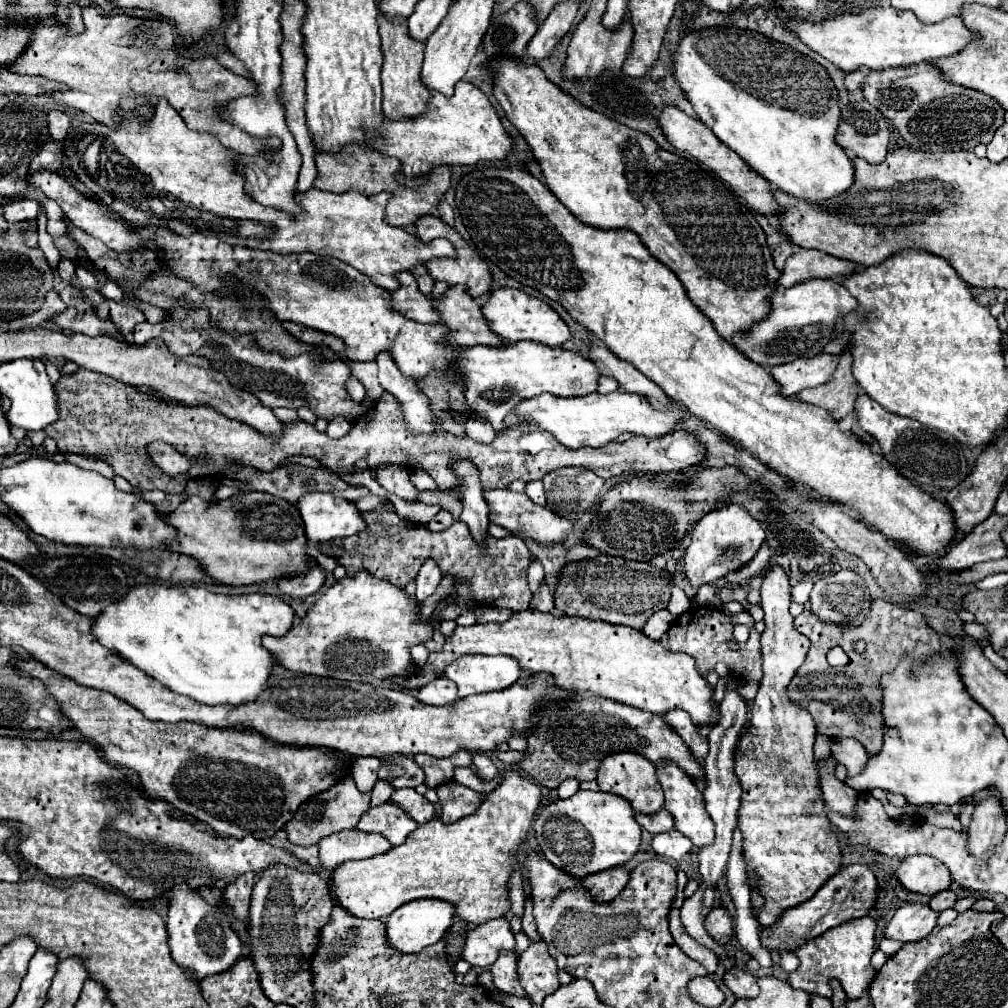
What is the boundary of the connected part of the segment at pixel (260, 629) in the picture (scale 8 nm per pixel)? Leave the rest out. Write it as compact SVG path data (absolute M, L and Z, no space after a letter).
M157 583L133 587L121 601L103 607L91 625L91 633L97 641L117 651L119 657L139 667L153 679L159 679L171 691L179 691L195 699L197 703L249 703L267 685L267 673L275 661L271 653L261 645L263 635L283 635L293 625L293 609L275 595L251 593L251 595L217 595L201 587L163 587Z

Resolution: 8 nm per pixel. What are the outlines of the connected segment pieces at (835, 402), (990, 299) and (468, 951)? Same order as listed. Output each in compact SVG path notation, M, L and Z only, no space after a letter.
M845 351L839 359L833 377L825 385L803 389L801 393L797 393L797 399L823 407L835 421L843 419L847 413L853 411L859 393L859 385L851 373L851 363L853 363L851 353Z
M969 287L971 289L971 293L975 295L975 299L981 303L981 305L985 305L985 307L989 307L989 305L993 305L995 303L995 297L997 297L997 289L991 289L991 291L983 291L983 289L973 289L973 287Z
M499 917L487 921L483 927L469 931L461 959L465 959L475 969L485 969L495 963L497 955L503 949L513 949L513 947L515 947L515 937L509 929L509 923L503 917Z

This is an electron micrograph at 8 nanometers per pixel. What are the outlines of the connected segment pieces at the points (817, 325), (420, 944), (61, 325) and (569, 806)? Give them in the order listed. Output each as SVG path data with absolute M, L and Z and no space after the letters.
M809 279L789 289L777 287L769 297L771 311L767 319L755 323L751 331L739 331L731 337L731 343L747 359L763 365L765 369L791 363L797 357L815 357L833 339L833 327L837 317L851 313L857 301L835 279Z
M417 899L415 903L407 903L399 907L385 919L387 943L401 953L419 953L425 947L437 943L451 925L451 921L453 921L451 903L443 903L439 899Z
M79 303L77 307L67 307L61 313L55 313L51 317L57 329L65 331L75 331L83 333L89 337L99 337L99 335L113 335L113 337L123 337L119 325L115 325L111 319L101 319L97 315L97 309L91 307L89 303Z
M577 791L569 799L559 799L555 803L549 803L539 811L539 817L535 819L533 827L545 859L575 879L583 879L593 873L627 865L637 853L641 843L641 827L639 823L635 823L631 805L625 799L619 799L619 795L607 795L603 791Z

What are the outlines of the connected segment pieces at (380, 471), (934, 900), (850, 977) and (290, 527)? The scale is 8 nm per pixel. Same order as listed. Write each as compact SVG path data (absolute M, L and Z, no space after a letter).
M379 465L375 469L375 475L377 475L377 483L383 489L387 489L387 491L403 497L403 499L409 499L409 501L413 501L417 497L417 489L409 481L409 473L407 473L405 467L399 467L399 465Z
M945 889L945 891L941 891L941 893L937 893L937 895L933 895L933 897L931 897L929 907L931 907L933 911L941 913L941 911L945 911L945 909L953 907L953 903L955 903L955 901L957 901L957 895L955 895L951 889Z
M861 917L825 931L821 937L813 939L813 943L805 943L795 953L799 957L799 967L793 973L789 973L789 983L795 989L803 989L811 995L817 993L829 999L831 997L829 979L835 977L841 981L847 997L857 999L869 987L875 975L875 971L871 969L871 955L875 953L875 929L877 923L871 917Z
M247 491L245 495L235 495L223 501L205 501L201 497L189 497L173 513L169 513L165 521L177 529L169 551L197 559L201 571L221 585L251 585L267 579L279 579L283 575L297 575L303 573L303 569L307 569L311 561L311 557L305 553L307 539L297 507L289 505L289 501L279 499L275 495Z

